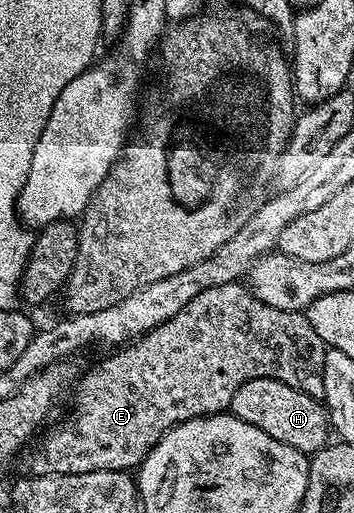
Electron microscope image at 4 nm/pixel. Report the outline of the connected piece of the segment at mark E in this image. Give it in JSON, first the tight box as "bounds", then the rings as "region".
{"bounds":[21,281,325,475],"region":[[[242,281],[205,288],[205,292],[193,296],[177,316],[153,328],[134,344],[108,353],[111,355],[101,359],[92,370],[84,374],[82,371],[73,387],[75,411],[64,422],[56,421],[46,431],[48,434],[44,436],[40,450],[28,449],[22,455],[21,466],[23,462],[28,475],[134,471],[177,424],[224,413],[230,407],[233,392],[249,380],[281,380],[281,384],[289,384],[289,388],[297,388],[297,392],[305,396],[322,399],[325,392],[324,349],[321,336],[313,332],[313,324],[309,324],[306,313],[269,308],[269,304],[257,300],[251,287]]]}

